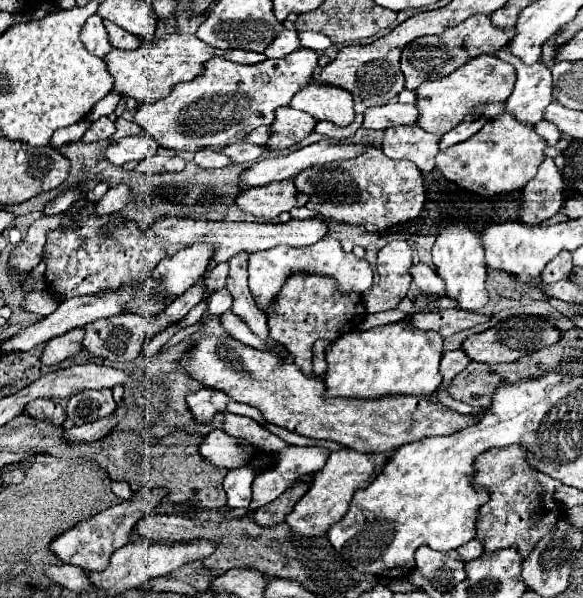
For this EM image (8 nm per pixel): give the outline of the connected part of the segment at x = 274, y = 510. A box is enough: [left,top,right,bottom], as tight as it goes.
[254,483,308,527]

